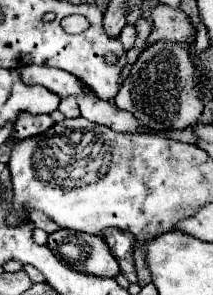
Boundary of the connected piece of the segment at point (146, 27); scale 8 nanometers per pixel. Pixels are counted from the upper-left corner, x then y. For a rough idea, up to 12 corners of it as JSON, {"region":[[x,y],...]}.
{"region":[[140,16],[136,22],[138,42],[136,48],[146,46],[152,32],[152,22]]}

